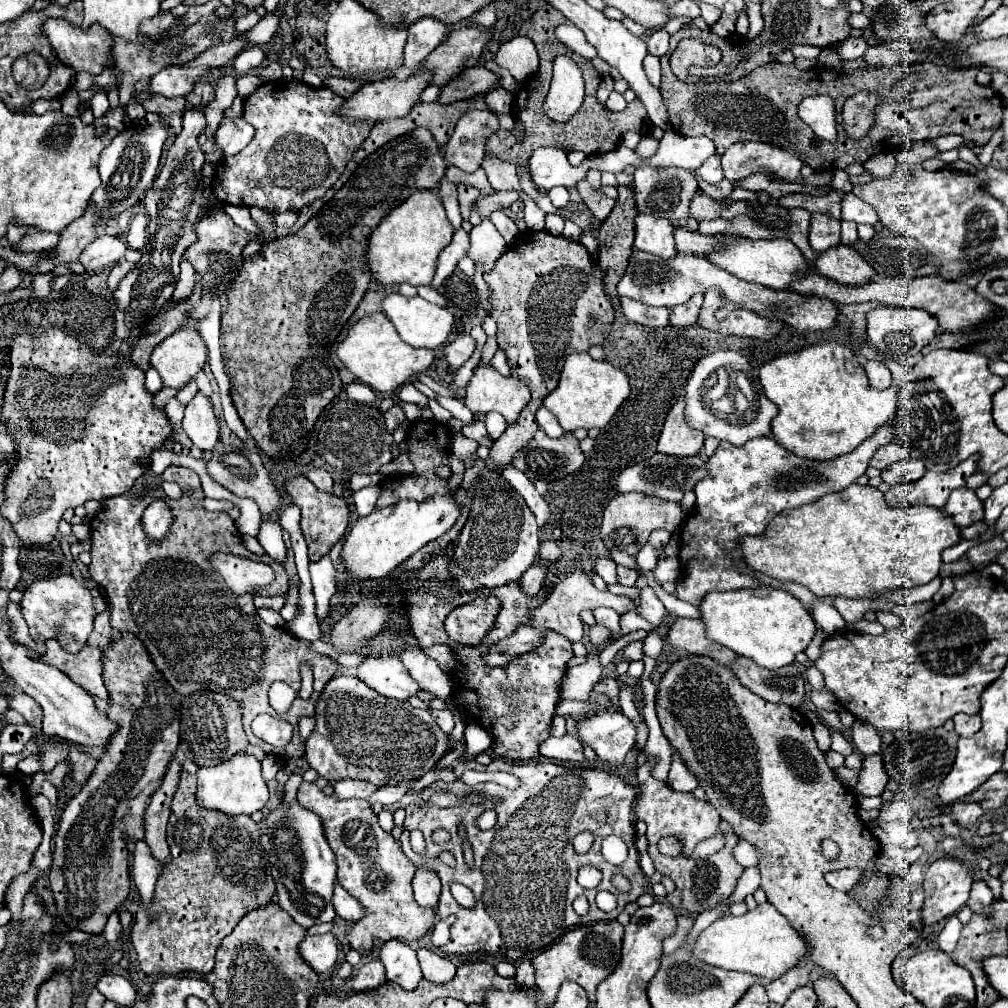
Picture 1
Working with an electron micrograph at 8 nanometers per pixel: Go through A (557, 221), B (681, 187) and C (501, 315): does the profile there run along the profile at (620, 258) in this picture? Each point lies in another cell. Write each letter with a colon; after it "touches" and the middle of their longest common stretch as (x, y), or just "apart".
A: apart
B: touches (634, 199)
C: touches (608, 295)

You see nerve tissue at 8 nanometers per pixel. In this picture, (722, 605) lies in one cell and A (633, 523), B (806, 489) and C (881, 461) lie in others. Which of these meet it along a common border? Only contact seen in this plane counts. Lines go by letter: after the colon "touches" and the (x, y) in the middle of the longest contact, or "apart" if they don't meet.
A: apart
B: touches (728, 590)
C: apart

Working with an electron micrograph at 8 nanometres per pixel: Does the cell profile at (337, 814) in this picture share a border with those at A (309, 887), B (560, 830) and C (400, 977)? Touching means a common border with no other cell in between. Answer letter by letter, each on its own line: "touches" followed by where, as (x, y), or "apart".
A: touches (324, 834)
B: touches (406, 855)
C: touches (396, 939)

